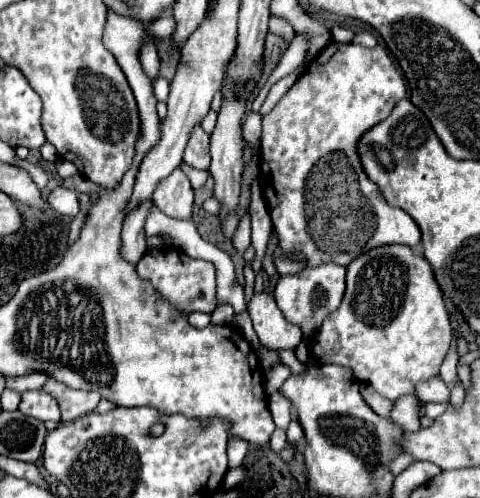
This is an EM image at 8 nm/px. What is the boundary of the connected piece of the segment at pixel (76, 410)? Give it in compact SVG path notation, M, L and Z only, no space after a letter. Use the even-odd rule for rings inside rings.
M48 379L42 389L52 391L52 395L56 395L56 399L60 403L62 421L72 421L72 419L78 419L80 415L86 415L86 413L94 411L98 401L100 401L98 393L74 391L74 389L68 389L66 385L62 385L54 379Z

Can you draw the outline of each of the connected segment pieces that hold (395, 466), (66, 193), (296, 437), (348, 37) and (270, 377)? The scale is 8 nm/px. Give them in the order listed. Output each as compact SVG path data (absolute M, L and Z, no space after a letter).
M402 453L398 457L396 457L394 461L392 461L390 465L390 471L392 471L392 474L396 477L407 467L409 467L412 462L413 458L410 454Z
M56 187L50 195L48 195L48 203L52 209L56 209L62 215L74 217L78 213L78 197L76 191L64 189L64 187Z
M292 419L290 427L286 429L286 435L288 435L288 445L290 445L290 447L296 447L296 445L298 445L298 441L302 439L302 427L298 425L298 421L296 421L296 419Z
M334 25L334 27L332 27L332 39L334 39L336 43L350 43L350 41L354 39L354 33L352 33L350 29L342 29L342 27Z
M278 365L278 367L270 369L270 371L266 371L266 375L264 375L264 389L266 389L266 393L272 395L274 391L278 391L280 385L282 385L288 377L290 377L290 369L288 369L286 365Z

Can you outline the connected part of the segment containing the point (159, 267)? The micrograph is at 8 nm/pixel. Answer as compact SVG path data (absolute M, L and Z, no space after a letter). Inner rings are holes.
M162 247L162 249L148 249L136 265L140 279L150 281L158 293L168 299L182 315L192 311L212 313L216 307L216 275L214 265L202 259L188 259L186 255L178 253L176 247Z

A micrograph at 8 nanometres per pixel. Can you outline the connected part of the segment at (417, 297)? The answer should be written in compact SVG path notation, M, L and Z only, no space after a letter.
M386 245L360 255L346 269L346 295L342 305L324 319L316 333L312 355L324 365L352 369L358 381L370 383L386 399L396 401L414 393L418 383L440 373L440 365L444 363L454 339L442 293L432 277L428 261L422 255L414 255L406 245Z

